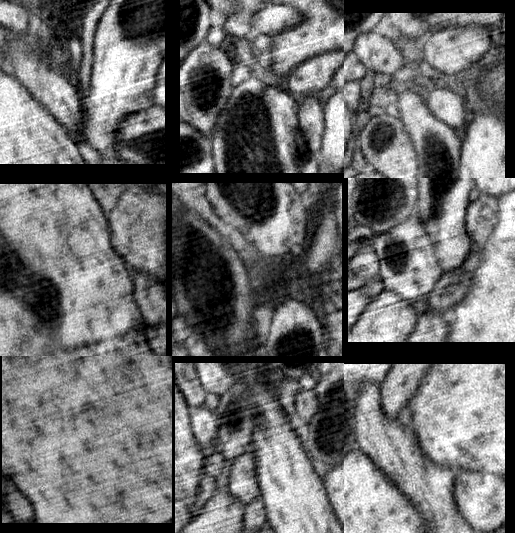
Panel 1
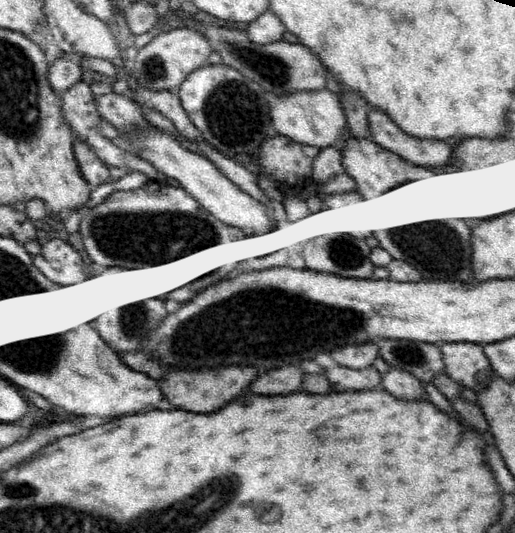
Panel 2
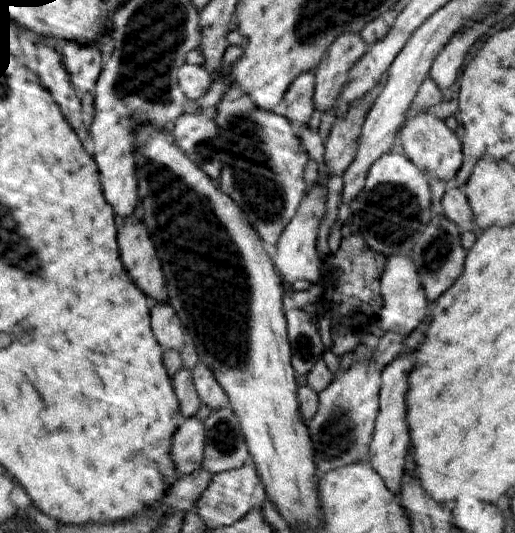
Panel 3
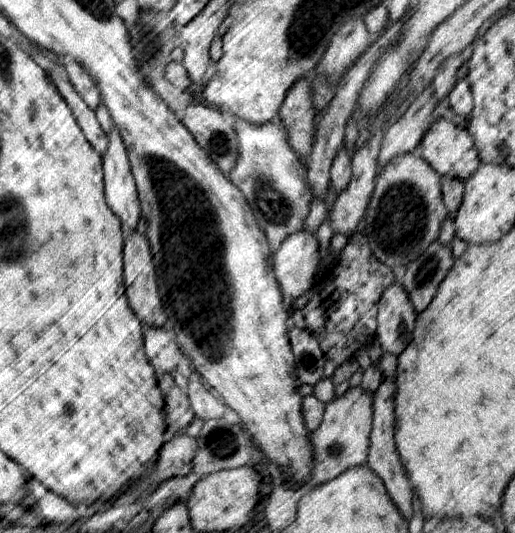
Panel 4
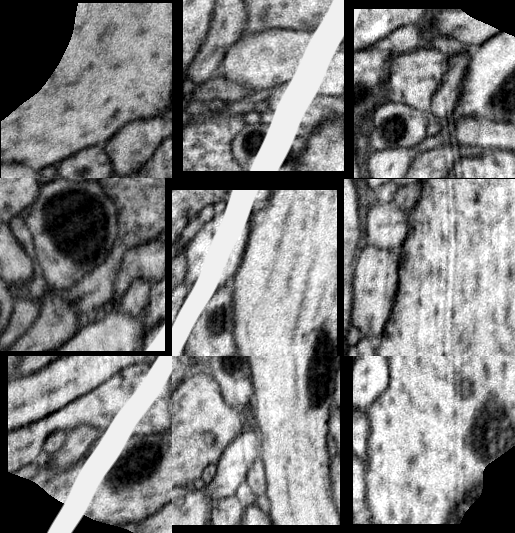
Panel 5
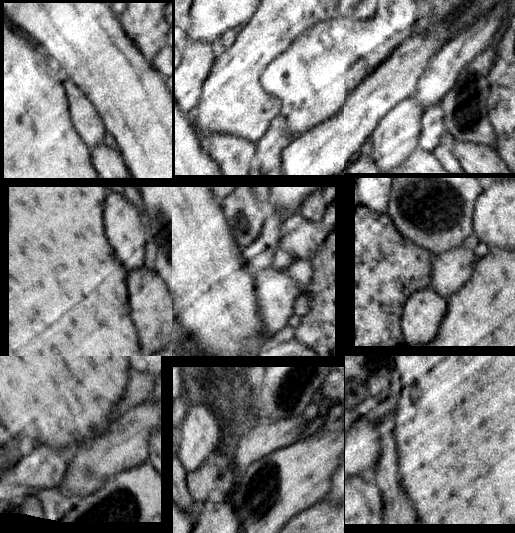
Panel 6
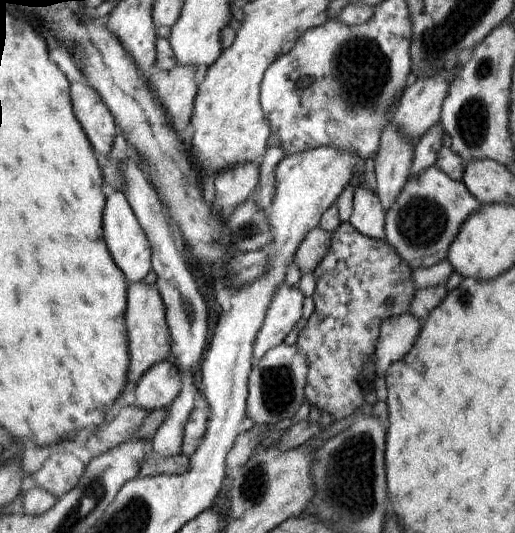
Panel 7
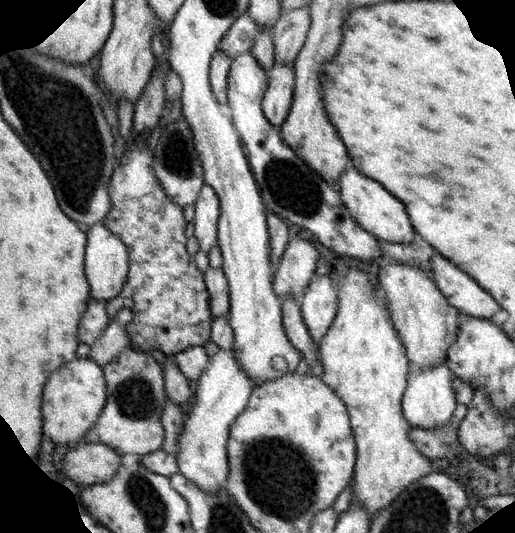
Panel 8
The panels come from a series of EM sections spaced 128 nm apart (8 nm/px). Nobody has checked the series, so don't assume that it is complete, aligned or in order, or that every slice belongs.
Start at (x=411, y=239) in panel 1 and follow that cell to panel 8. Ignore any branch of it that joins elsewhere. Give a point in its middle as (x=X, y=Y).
(x=105, y=262)

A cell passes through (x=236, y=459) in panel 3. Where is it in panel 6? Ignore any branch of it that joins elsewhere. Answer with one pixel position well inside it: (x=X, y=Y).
(x=214, y=480)

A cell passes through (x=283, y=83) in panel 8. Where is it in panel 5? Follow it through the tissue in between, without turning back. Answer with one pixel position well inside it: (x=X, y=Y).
(x=388, y=224)

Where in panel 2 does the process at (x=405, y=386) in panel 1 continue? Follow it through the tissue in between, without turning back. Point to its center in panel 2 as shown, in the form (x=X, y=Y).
(x=422, y=152)

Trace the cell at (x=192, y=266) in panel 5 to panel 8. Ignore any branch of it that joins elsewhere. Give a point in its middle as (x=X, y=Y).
(x=205, y=220)

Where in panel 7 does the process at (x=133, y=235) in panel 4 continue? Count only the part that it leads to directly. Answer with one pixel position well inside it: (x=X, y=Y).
(x=146, y=323)

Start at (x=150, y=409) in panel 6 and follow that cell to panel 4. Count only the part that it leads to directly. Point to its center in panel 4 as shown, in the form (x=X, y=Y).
(x=179, y=410)

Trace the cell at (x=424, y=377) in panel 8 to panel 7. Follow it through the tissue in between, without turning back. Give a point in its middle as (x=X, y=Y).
(x=195, y=38)

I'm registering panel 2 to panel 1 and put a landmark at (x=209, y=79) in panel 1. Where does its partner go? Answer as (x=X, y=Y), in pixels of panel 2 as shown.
(x=63, y=258)

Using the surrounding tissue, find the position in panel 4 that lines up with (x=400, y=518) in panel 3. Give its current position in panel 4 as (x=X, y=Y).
(x=401, y=516)

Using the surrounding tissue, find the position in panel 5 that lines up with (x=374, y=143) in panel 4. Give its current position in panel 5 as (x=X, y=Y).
(x=91, y=320)

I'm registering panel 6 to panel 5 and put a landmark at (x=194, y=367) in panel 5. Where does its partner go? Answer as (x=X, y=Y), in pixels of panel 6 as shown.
(x=264, y=133)

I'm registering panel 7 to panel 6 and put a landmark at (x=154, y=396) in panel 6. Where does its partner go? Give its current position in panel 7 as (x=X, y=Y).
(x=169, y=409)

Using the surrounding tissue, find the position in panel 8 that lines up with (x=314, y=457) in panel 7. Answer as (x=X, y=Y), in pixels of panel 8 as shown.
(x=106, y=138)

